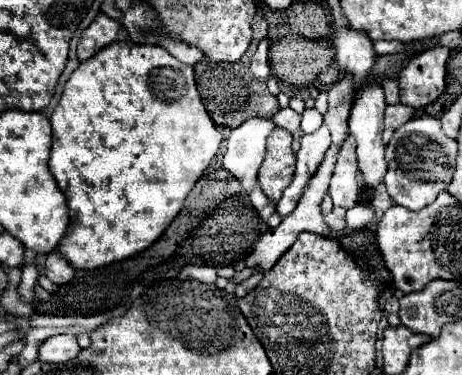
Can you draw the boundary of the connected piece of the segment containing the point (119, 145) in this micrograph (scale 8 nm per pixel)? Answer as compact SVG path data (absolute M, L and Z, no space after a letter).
M111 43L109 47L105 47L97 55L93 55L93 59L79 63L79 67L71 73L69 81L65 83L61 101L51 115L51 127L53 127L53 147L51 147L51 157L49 157L49 171L53 173L59 189L65 193L65 199L67 199L67 205L71 211L69 231L59 241L57 253L65 255L65 259L73 265L73 269L97 269L97 267L103 267L109 263L129 259L129 257L145 251L147 247L151 247L163 235L163 231L171 225L171 221L179 215L189 191L203 177L203 171L207 169L211 159L217 155L217 149L221 143L221 133L217 131L215 123L211 121L211 117L205 111L203 101L197 93L193 67L177 61L173 55L169 55L169 51L165 51L159 45Z

